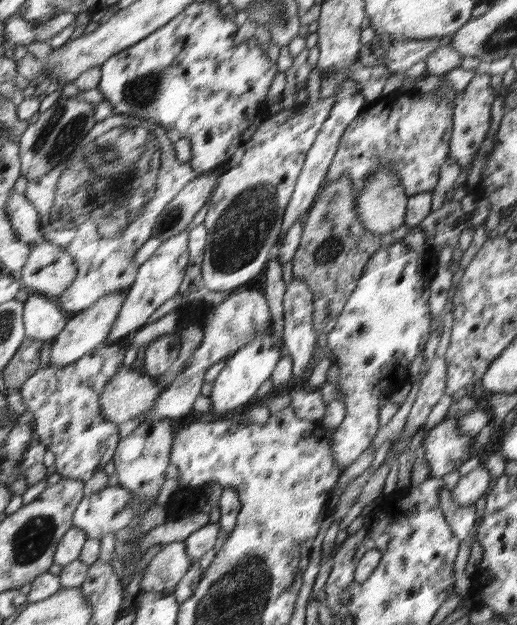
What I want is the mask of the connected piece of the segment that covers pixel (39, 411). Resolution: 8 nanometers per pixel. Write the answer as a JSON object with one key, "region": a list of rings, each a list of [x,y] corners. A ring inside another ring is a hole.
{"region":[[[105,343],[67,368],[49,365],[47,369],[39,369],[23,385],[21,395],[28,415],[36,423],[35,434],[56,455],[57,472],[62,477],[90,481],[115,458],[123,441],[121,425],[103,414],[101,399],[109,383],[124,367],[126,351],[128,347]]]}

